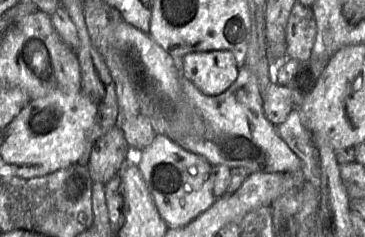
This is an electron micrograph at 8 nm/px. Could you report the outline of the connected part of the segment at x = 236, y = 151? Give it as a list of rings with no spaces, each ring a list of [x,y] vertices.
[[[245,65],[240,68],[235,82],[220,95],[204,94],[182,73],[180,85],[183,103],[177,106],[177,111],[169,109],[169,116],[174,118],[181,114],[192,118],[194,130],[189,135],[172,140],[179,146],[205,157],[213,166],[224,165],[230,169],[241,167],[250,174],[301,170],[300,158],[281,138],[276,126],[267,119],[257,76]]]

